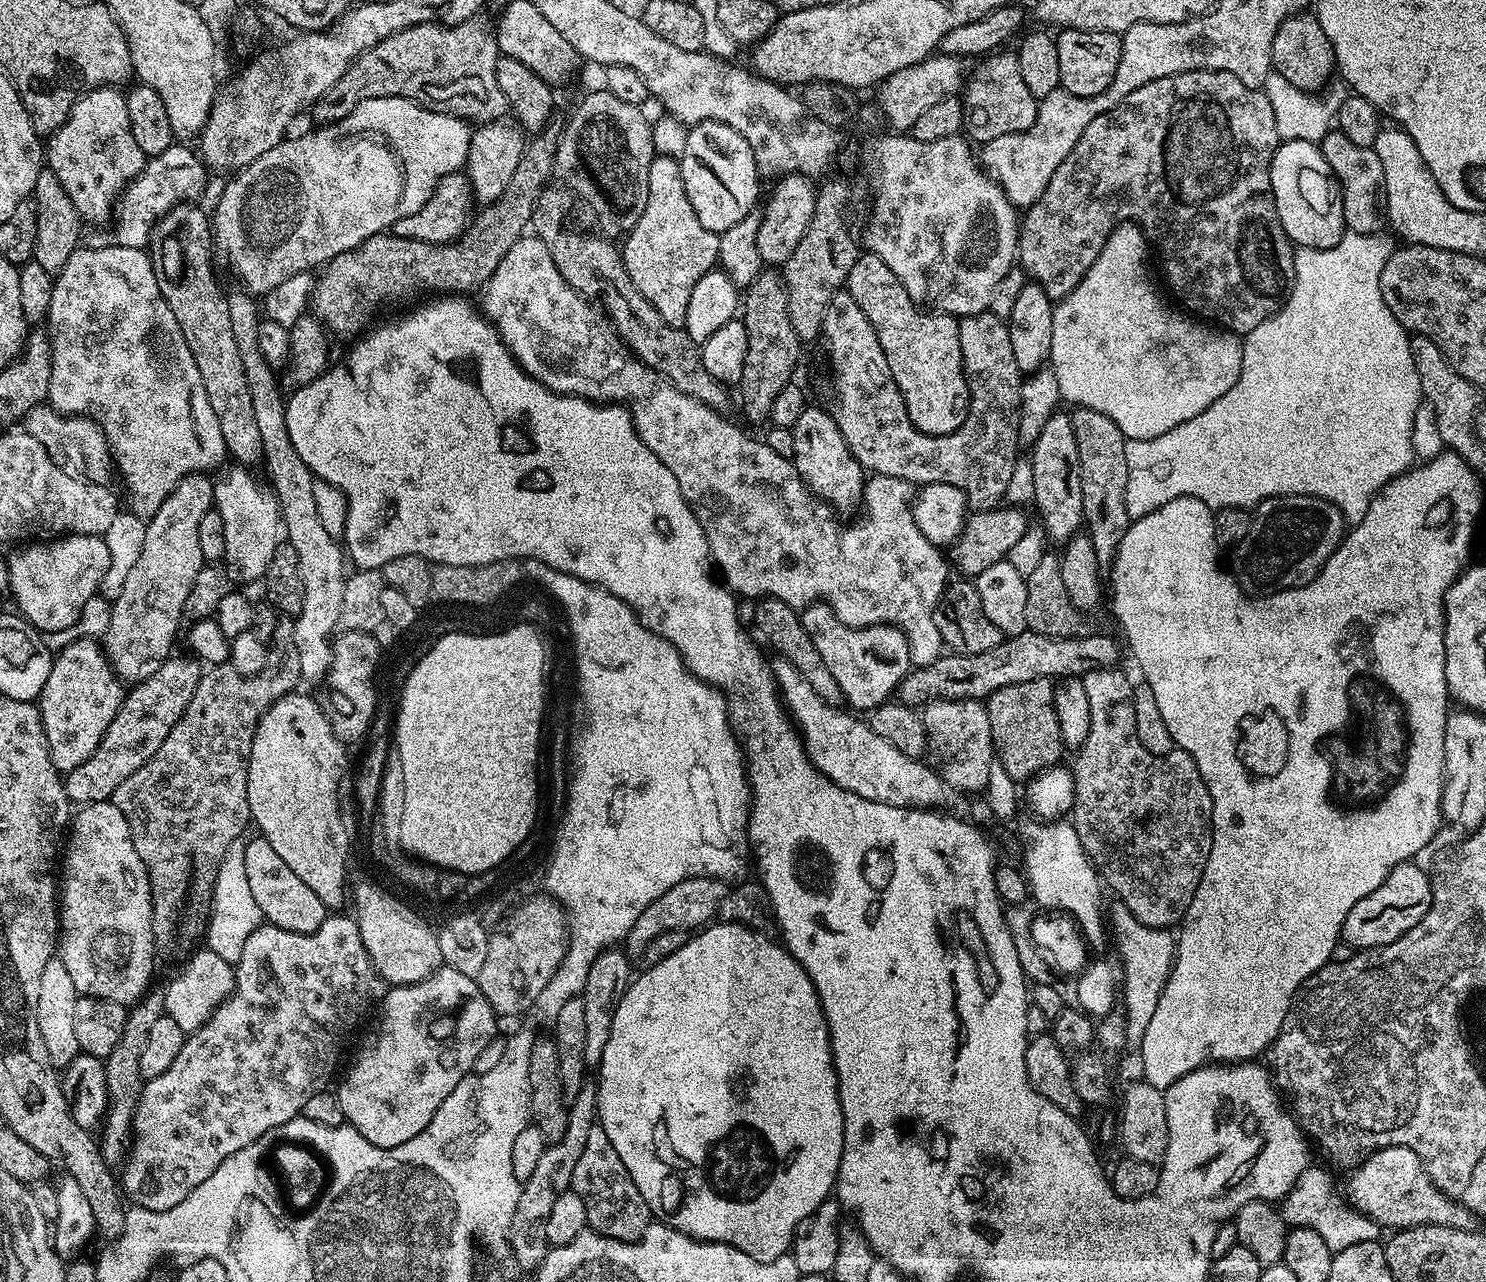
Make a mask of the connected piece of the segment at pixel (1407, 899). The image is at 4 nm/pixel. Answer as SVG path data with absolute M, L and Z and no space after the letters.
M1415 862L1399 864L1394 866L1386 882L1374 890L1374 894L1366 894L1362 902L1354 902L1354 906L1350 906L1350 914L1346 914L1346 922L1340 931L1343 943L1349 944L1353 950L1389 944L1402 938L1402 934L1413 928L1431 908L1432 882L1429 873Z

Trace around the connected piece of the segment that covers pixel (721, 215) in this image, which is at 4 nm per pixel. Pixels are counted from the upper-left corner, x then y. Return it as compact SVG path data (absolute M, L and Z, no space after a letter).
M707 120L691 125L687 131L686 146L678 158L682 182L686 182L686 198L690 198L690 206L694 206L694 214L698 214L698 222L706 230L717 234L730 230L730 226L753 212L761 199L762 177L756 169L754 150L738 130L730 130L722 122Z

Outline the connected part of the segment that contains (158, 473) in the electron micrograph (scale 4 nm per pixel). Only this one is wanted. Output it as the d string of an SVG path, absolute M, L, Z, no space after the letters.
M81 246L76 248L70 259L66 262L66 266L62 266L62 270L55 277L56 285L54 286L54 298L50 298L50 310L48 311L48 318L46 321L46 331L50 338L50 346L52 347L52 365L50 366L50 390L48 391L47 403L55 408L57 412L63 412L65 416L87 416L102 430L102 434L106 438L109 450L112 451L112 463L115 471L124 479L124 488L128 491L128 504L127 507L136 516L147 518L153 516L158 510L158 506L162 506L162 502L166 500L170 494L170 490L174 490L174 486L178 486L178 482L184 476L189 476L192 472L207 472L211 473L212 468L219 469L226 460L226 449L224 446L224 439L222 438L222 430L218 427L218 418L215 417L214 406L210 406L210 398L206 395L206 386L202 383L202 374L198 374L198 364L194 361L194 354L190 351L190 346L186 343L185 335L182 334L181 326L178 320L174 317L174 312L167 306L165 298L162 296L161 290L158 288L158 280L154 276L151 255L142 248L90 248Z

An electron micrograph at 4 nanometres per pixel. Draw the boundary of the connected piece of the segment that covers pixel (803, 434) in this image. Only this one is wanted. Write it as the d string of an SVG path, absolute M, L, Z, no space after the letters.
M806 406L791 429L794 434L792 460L813 497L832 505L836 510L852 508L855 504L857 507L864 495L866 472L854 458L850 446L846 446L846 438L842 438L838 422L834 422L831 411L827 407Z

